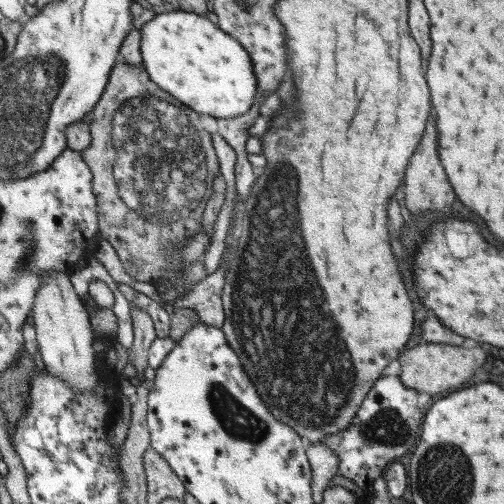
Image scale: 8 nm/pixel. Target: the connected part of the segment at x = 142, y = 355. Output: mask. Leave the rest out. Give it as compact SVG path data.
M132 306L131 316L134 322L134 344L130 350L130 361L137 371L136 377L145 380L145 370L150 366L149 352L157 339L155 324L147 312L136 306Z

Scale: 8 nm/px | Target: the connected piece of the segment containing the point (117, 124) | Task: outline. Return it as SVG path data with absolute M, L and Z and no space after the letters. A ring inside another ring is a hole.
M120 59L111 73L102 100L93 110L91 146L82 151L94 174L98 198L98 218L105 241L111 244L126 273L135 281L156 283L182 272L179 259L171 257L176 247L185 247L204 228L204 214L213 196L211 188L219 173L218 161L203 118L187 105L165 92L145 70Z

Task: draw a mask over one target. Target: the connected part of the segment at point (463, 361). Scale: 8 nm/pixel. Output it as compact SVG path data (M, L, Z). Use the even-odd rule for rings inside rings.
M421 343L415 347L407 349L406 352L398 356L401 374L399 381L405 387L411 387L418 393L439 394L447 388L457 388L465 380L469 380L475 372L485 362L485 352L483 348L461 348L461 346L449 346L442 343Z

